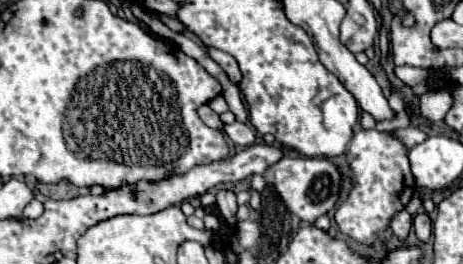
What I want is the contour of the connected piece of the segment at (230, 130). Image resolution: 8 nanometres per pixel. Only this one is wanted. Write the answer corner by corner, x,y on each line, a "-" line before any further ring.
233,121
231,125
223,125
223,131
227,133
227,137
239,145
239,147
249,147
255,143
255,131
247,125
247,123
241,123
241,121

